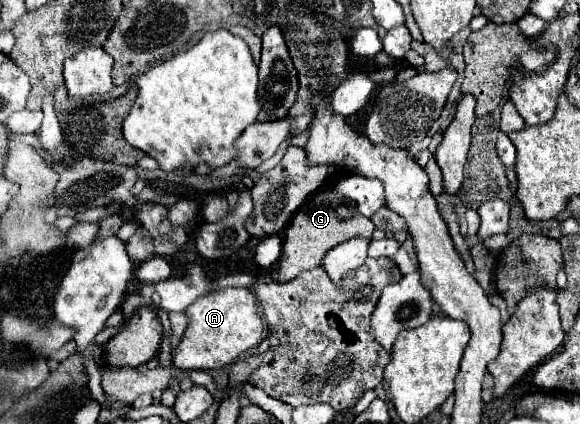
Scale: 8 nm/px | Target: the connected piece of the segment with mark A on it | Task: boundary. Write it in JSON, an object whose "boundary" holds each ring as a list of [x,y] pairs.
{"boundary":[[[226,287],[198,297],[198,301],[194,301],[194,305],[186,309],[188,327],[178,347],[174,349],[174,365],[182,371],[210,371],[230,365],[238,355],[242,355],[250,347],[256,347],[262,341],[264,325],[256,309],[258,305],[254,293],[244,287]]]}

